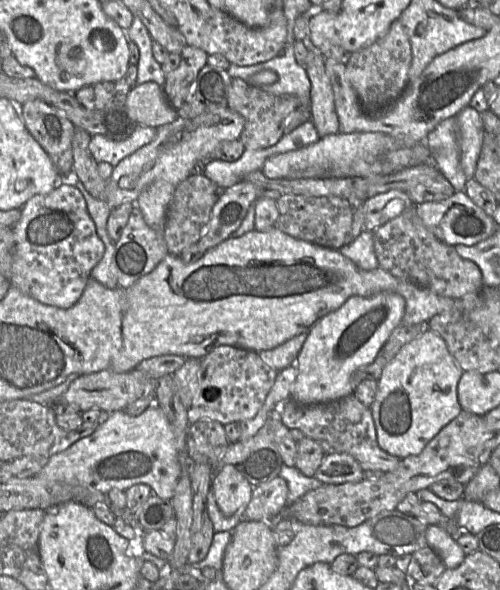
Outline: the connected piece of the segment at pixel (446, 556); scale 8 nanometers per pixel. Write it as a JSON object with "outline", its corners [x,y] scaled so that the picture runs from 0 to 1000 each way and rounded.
{"outline":[[[856,890],[852,897],[854,925],[882,946],[892,964],[914,963],[932,939],[914,920],[912,910],[900,907],[886,892]]]}

